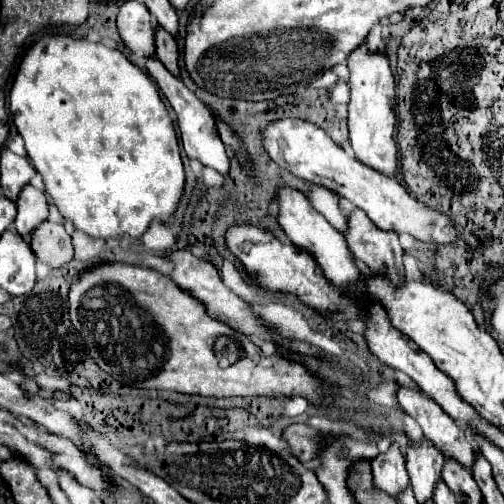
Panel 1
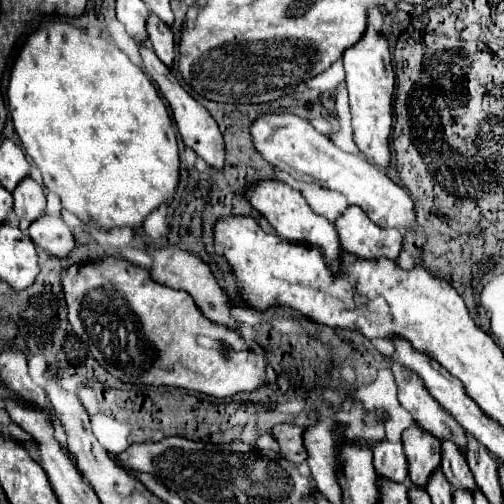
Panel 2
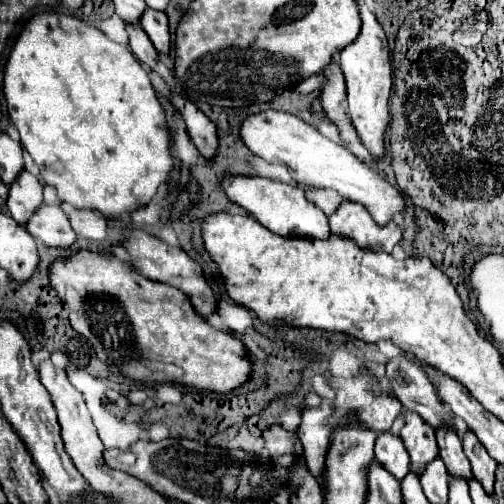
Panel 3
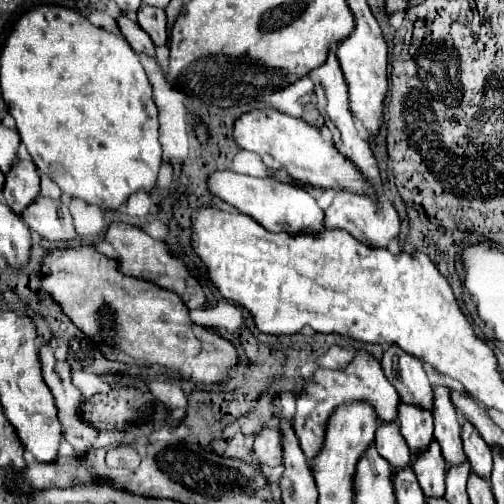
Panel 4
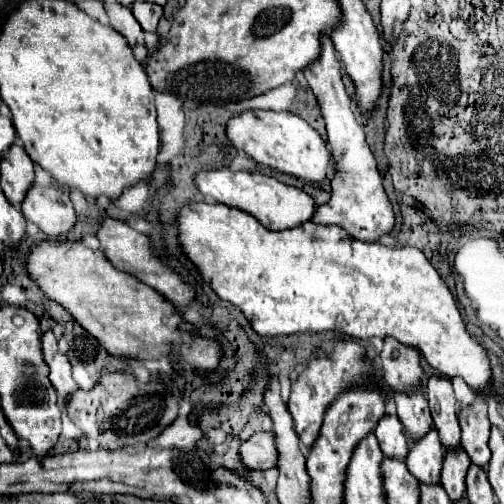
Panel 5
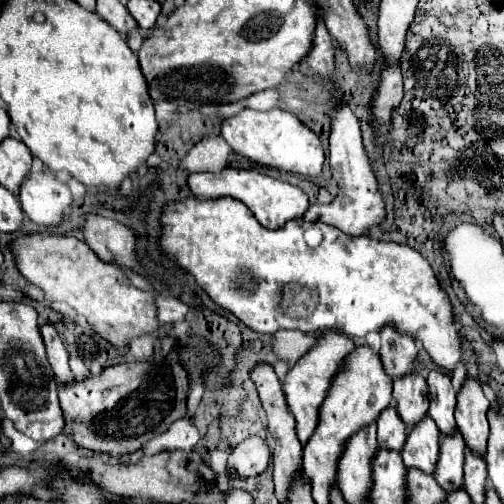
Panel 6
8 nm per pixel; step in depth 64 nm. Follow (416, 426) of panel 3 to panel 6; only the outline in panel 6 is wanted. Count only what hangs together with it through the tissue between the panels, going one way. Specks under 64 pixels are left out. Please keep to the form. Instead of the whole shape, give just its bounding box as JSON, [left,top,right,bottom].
[394,372,428,428]

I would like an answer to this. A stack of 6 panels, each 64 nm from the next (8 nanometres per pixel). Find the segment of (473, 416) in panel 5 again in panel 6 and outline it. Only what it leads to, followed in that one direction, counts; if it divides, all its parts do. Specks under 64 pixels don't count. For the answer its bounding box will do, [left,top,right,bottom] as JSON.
[456,378,490,456]

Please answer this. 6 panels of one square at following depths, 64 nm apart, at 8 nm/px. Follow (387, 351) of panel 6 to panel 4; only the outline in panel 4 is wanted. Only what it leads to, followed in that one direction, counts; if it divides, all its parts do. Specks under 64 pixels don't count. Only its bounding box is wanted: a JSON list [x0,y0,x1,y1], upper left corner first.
[382,346,434,412]

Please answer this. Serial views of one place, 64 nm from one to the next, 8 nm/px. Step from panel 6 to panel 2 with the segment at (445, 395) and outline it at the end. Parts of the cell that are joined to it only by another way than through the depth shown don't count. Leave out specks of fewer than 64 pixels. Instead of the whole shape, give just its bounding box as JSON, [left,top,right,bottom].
[442,440,476,492]

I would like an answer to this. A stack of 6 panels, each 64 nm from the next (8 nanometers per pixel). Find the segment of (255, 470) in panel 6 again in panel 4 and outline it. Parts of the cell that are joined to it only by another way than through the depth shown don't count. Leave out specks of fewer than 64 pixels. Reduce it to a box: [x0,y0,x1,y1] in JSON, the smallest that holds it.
[254,426,282,466]

